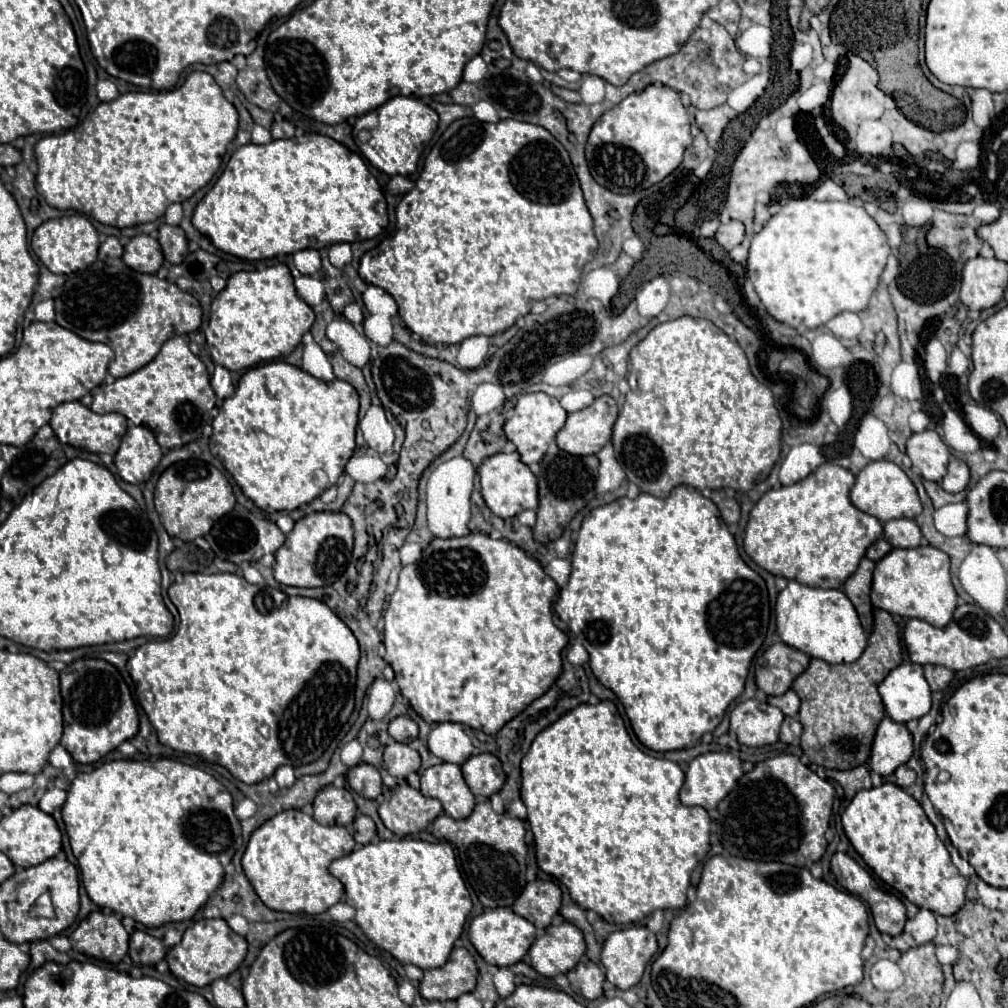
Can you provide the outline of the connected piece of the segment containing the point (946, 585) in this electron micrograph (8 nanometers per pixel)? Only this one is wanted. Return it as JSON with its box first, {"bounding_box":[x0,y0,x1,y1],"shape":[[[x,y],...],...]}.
{"bounding_box":[871,546,957,628],"shape":[[[917,546],[911,550],[893,548],[885,558],[875,564],[871,584],[871,604],[899,614],[903,618],[919,618],[937,628],[943,628],[953,618],[957,594],[949,576],[949,556],[933,546]]]}

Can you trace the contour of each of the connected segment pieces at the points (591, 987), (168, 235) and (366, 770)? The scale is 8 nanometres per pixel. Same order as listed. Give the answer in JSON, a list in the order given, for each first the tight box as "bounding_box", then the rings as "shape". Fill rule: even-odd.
[{"bounding_box":[567,960,605,1000],"shape":[[[581,960],[573,970],[567,972],[567,978],[581,990],[581,995],[587,1000],[594,1000],[603,995],[605,972],[591,960]]]},{"bounding_box":[159,224,187,264],"shape":[[[163,224],[159,228],[159,244],[169,264],[181,264],[187,256],[187,238],[179,226]]]},{"bounding_box":[347,762,383,800],"shape":[[[365,762],[349,768],[347,782],[359,796],[371,798],[371,800],[375,800],[383,790],[379,770],[375,766],[371,766],[371,764],[365,764]]]}]

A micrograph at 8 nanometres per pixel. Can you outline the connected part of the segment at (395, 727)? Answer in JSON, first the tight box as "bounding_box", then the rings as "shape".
{"bounding_box":[389,716,419,742],"shape":[[[397,716],[389,722],[389,734],[397,740],[397,742],[411,742],[417,738],[419,734],[419,728],[417,724],[407,718],[407,716]]]}

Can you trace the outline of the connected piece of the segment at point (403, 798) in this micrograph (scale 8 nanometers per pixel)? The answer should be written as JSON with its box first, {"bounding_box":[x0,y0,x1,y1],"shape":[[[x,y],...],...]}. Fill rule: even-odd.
{"bounding_box":[379,784,441,836],"shape":[[[409,784],[395,786],[379,806],[379,818],[397,836],[409,836],[425,830],[441,814],[441,802],[423,796]]]}

